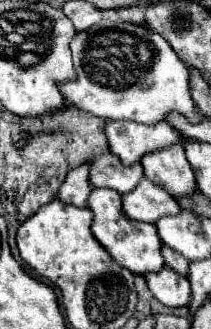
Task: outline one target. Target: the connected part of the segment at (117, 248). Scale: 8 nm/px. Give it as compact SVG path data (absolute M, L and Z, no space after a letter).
M94 188L88 198L88 208L94 212L92 222L92 234L96 240L108 250L108 254L116 260L116 264L124 266L136 276L146 276L156 270L162 270L164 258L162 258L162 240L158 238L158 230L154 224L134 222L132 218L126 218L120 202L120 194L110 188Z

